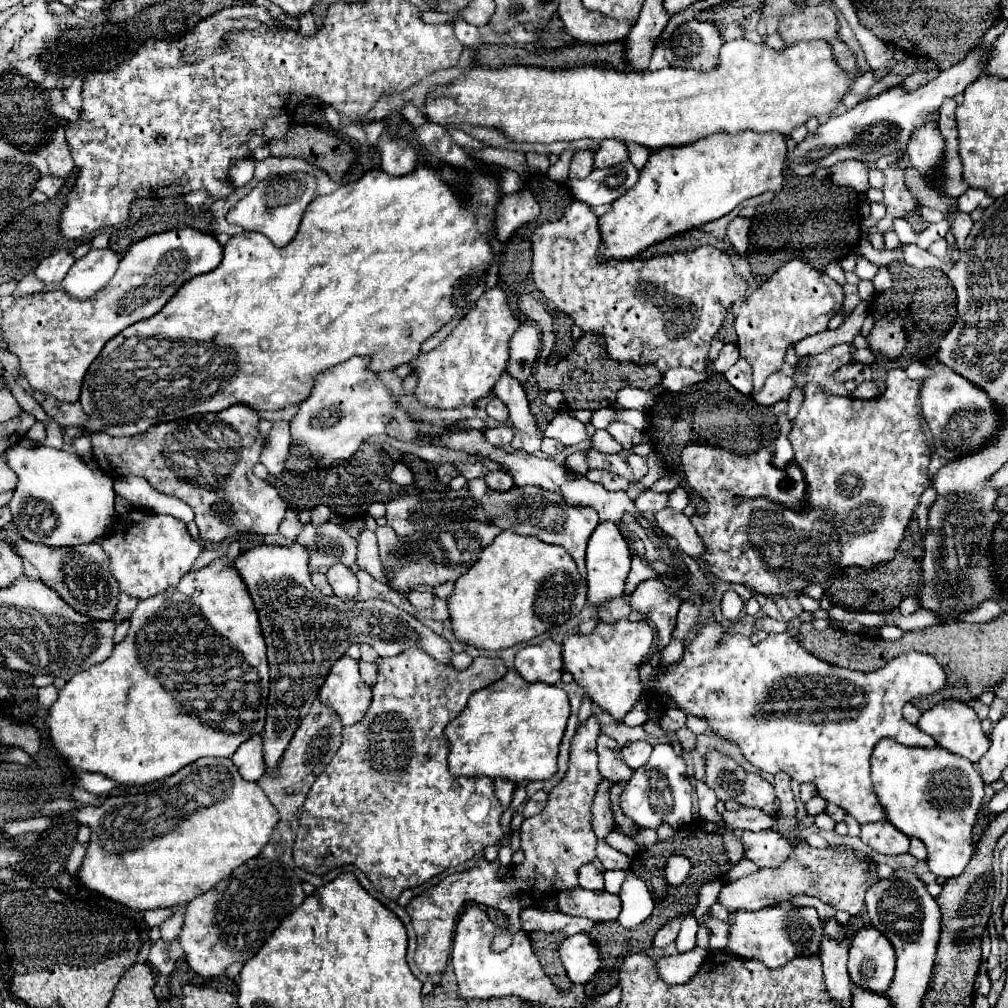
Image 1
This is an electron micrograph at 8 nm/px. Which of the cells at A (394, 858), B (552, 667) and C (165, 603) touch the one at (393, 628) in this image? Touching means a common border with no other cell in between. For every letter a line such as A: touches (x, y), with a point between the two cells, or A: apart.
A: touches (421, 650)
B: apart
C: touches (262, 635)

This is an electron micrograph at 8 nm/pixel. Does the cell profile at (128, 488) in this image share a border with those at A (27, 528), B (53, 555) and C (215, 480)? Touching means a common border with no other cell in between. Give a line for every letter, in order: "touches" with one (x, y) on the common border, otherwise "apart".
A: touches (113, 487)
B: apart
C: touches (160, 492)

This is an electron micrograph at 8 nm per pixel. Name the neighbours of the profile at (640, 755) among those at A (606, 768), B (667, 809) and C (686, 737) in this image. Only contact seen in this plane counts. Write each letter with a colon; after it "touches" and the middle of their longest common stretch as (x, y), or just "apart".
A: touches (625, 762)
B: touches (646, 762)
C: apart

